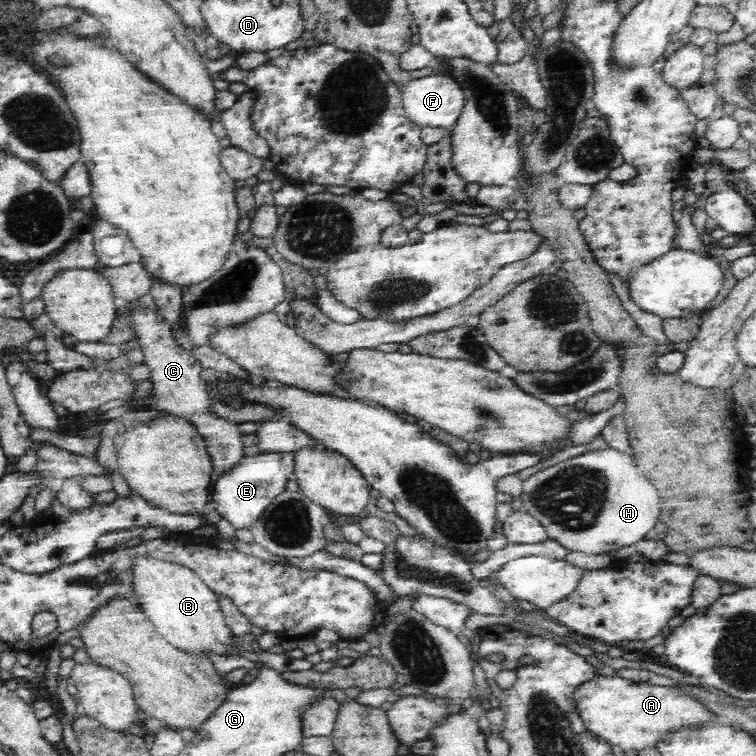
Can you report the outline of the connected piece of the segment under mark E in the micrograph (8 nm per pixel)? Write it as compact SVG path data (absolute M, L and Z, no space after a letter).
M258 454L242 458L236 466L213 477L209 486L210 506L220 517L237 528L250 528L250 524L270 504L270 501L286 490L287 482L293 478L294 454Z

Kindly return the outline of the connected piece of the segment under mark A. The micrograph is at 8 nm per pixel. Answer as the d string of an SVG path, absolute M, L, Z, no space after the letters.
M596 675L578 683L571 697L585 729L623 751L652 747L668 731L676 727L695 725L700 721L719 718L708 712L700 701L690 698L676 687L634 682L621 676Z

